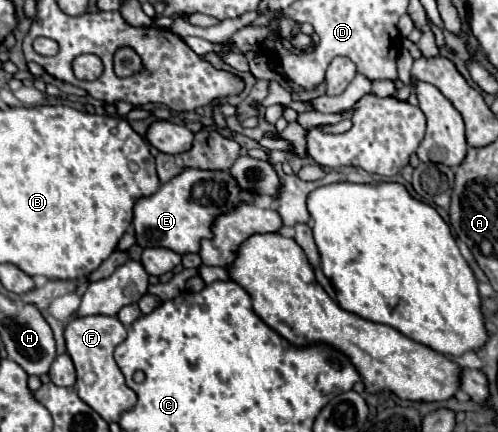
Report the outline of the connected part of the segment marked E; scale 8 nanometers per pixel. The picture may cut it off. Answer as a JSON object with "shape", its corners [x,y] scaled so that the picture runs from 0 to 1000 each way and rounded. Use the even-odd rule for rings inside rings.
{"shape":[[[373,391],[357,410],[321,428],[321,438],[301,456],[277,456],[269,475],[269,544],[273,563],[293,572],[333,572],[361,590],[398,586],[402,553],[422,549],[422,525],[430,502],[446,488],[462,488],[482,465],[502,470],[506,447],[482,442],[474,419],[458,396],[406,396]]]}

